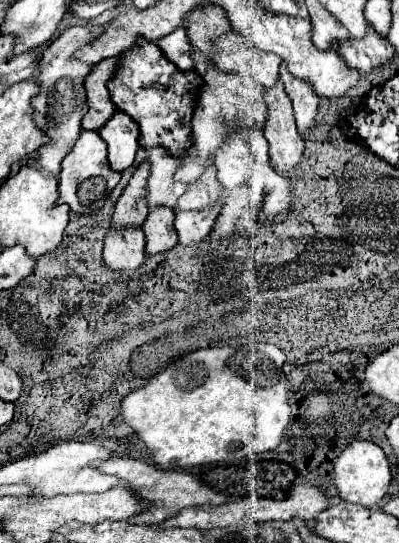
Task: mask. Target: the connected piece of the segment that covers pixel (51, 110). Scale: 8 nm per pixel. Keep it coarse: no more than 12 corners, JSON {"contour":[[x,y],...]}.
{"contour":[[103,25],[67,27],[43,53],[39,163],[57,175],[87,113],[91,65],[75,53]]}

